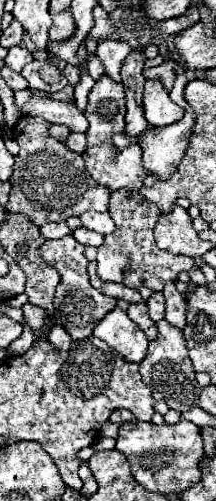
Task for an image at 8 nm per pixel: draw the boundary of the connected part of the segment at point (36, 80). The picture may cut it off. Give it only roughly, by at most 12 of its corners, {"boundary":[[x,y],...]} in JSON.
{"boundary":[[57,57],[33,61],[21,75],[29,89],[47,93],[67,85],[65,61]]}

